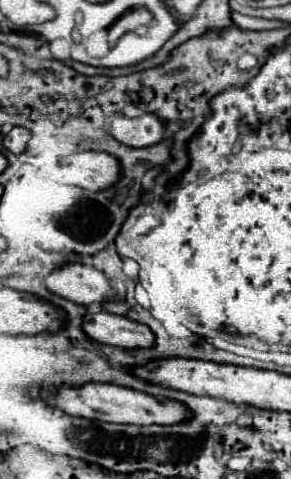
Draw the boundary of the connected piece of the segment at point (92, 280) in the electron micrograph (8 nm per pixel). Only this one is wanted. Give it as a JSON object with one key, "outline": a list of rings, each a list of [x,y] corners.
{"outline":[[[66,262],[54,268],[44,278],[44,286],[56,296],[82,306],[90,306],[92,302],[104,302],[106,298],[110,300],[116,296],[114,286],[100,270],[78,262]]]}

